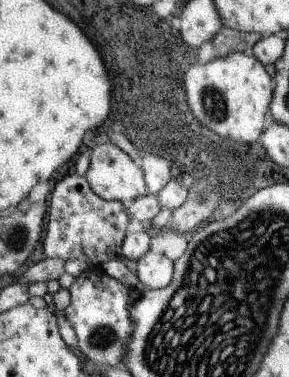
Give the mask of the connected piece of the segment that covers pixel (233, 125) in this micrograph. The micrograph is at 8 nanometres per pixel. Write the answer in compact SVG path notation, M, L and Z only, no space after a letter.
M236 53L208 64L194 62L184 76L186 103L206 129L224 140L252 144L264 132L264 120L272 99L272 80L252 54Z

